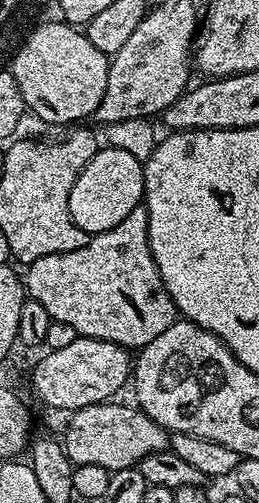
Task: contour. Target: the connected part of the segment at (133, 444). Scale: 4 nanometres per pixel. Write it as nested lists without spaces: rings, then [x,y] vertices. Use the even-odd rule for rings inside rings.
[[[109,400],[99,402],[93,406],[87,406],[81,410],[71,411],[68,422],[68,431],[62,435],[62,443],[69,460],[74,467],[82,464],[99,464],[100,467],[107,470],[116,471],[120,469],[130,469],[139,467],[143,458],[150,456],[154,452],[162,452],[169,449],[170,434],[169,431],[163,430],[150,416],[146,416],[144,411],[135,405],[123,406],[120,400]]]

